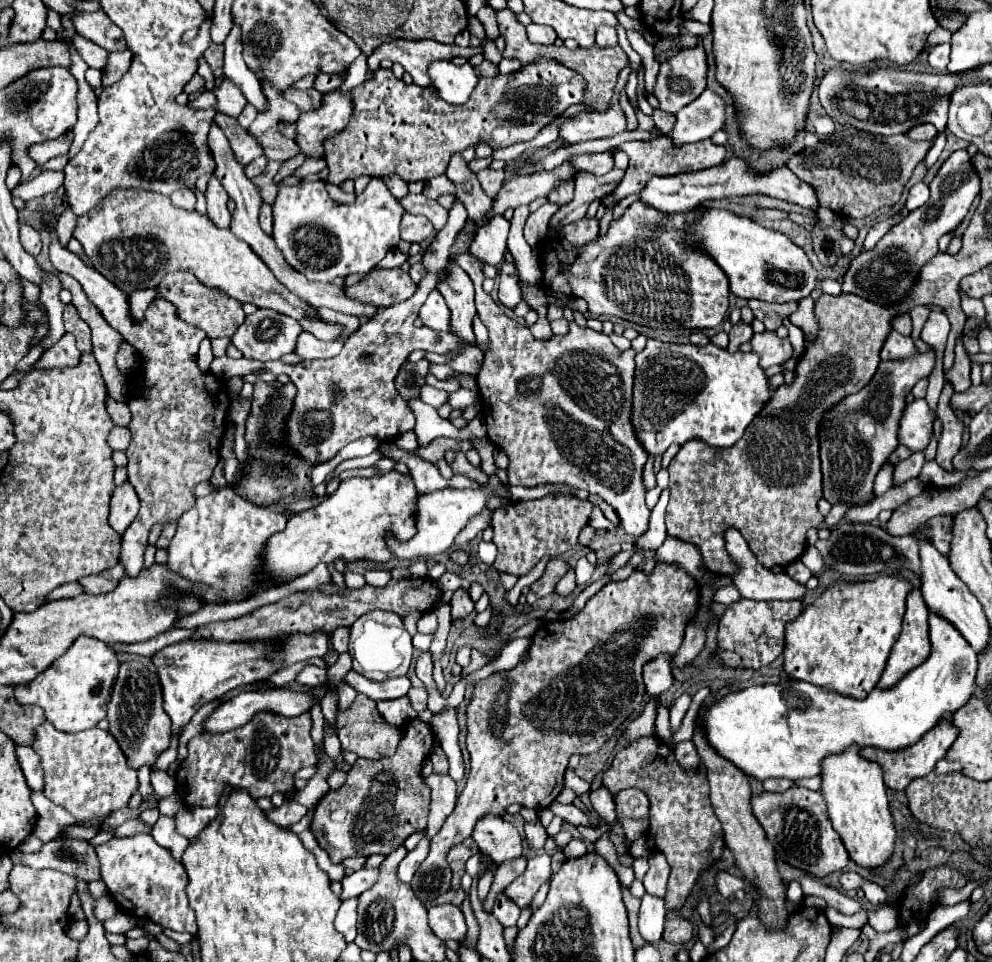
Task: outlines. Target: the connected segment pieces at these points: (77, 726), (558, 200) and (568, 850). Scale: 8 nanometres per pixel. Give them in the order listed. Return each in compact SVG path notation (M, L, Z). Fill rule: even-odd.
M78 637L74 645L58 657L46 671L42 671L34 681L16 687L16 699L22 705L38 705L44 709L46 719L66 733L86 731L96 727L100 719L106 717L106 707L110 701L110 689L116 681L120 661L110 645L94 637Z
M566 183L562 185L562 189L554 189L554 193L550 193L548 197L550 203L556 203L560 207L568 205L572 199L574 199L574 183Z
M572 839L566 847L564 847L564 855L570 859L570 857L582 857L584 853L588 853L586 849L586 843L582 839Z

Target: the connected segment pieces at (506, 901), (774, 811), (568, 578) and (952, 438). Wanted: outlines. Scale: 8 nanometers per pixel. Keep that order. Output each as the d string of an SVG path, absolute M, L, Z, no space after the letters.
M500 891L496 901L494 901L494 907L492 907L492 915L504 925L504 927L514 927L518 917L520 917L520 907L504 893Z
M792 787L782 793L762 791L758 795L752 795L750 803L752 803L754 817L764 827L778 857L782 857L786 863L806 869L820 877L846 867L850 859L848 851L840 835L832 827L832 821L826 813L826 803L820 791L810 791L804 787Z
M570 567L568 573L558 581L556 593L558 595L570 595L574 589L576 589L576 575L574 575L574 567Z
M947 382L943 388L938 401L938 419L942 421L942 433L938 439L938 453L936 461L942 465L946 471L950 471L950 461L954 453L962 447L962 435L964 435L964 423L956 417L956 413L950 407L950 398L954 394L954 389Z

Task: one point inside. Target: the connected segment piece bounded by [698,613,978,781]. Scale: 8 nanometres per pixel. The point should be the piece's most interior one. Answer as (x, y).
(785, 730)

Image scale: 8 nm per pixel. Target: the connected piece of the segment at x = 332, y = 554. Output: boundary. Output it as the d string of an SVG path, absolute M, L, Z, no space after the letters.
M398 471L370 479L350 477L342 481L320 505L290 515L286 527L266 541L262 549L260 579L256 579L250 589L244 589L242 597L254 597L276 585L302 577L320 563L330 567L336 559L344 559L346 565L352 561L390 561L382 537L386 535L386 529L402 539L414 535L414 521L410 521L414 497L418 497L418 491L414 489L412 479Z

